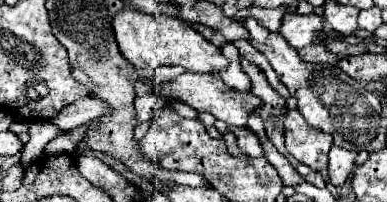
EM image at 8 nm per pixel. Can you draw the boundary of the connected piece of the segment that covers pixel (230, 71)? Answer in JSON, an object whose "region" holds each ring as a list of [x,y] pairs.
{"region":[[[227,43],[227,45],[221,49],[221,53],[229,59],[229,65],[212,74],[219,76],[229,87],[235,87],[235,89],[239,89],[239,91],[249,91],[249,77],[243,71],[243,67],[241,67],[239,51],[237,51],[233,45]]]}

